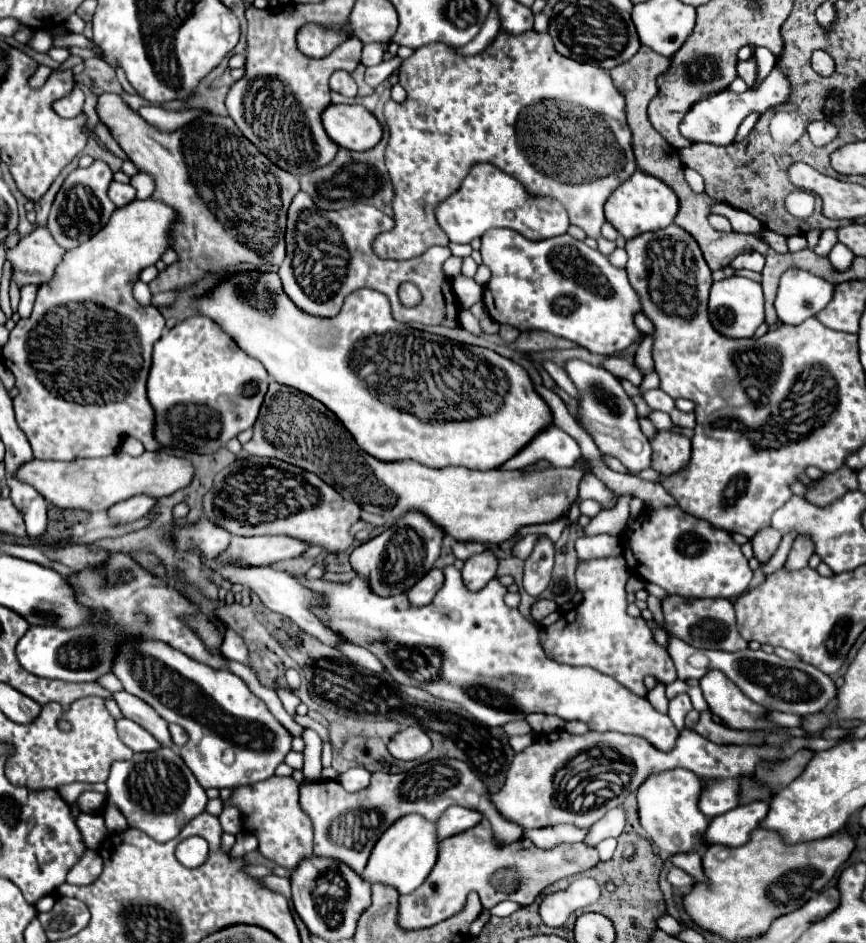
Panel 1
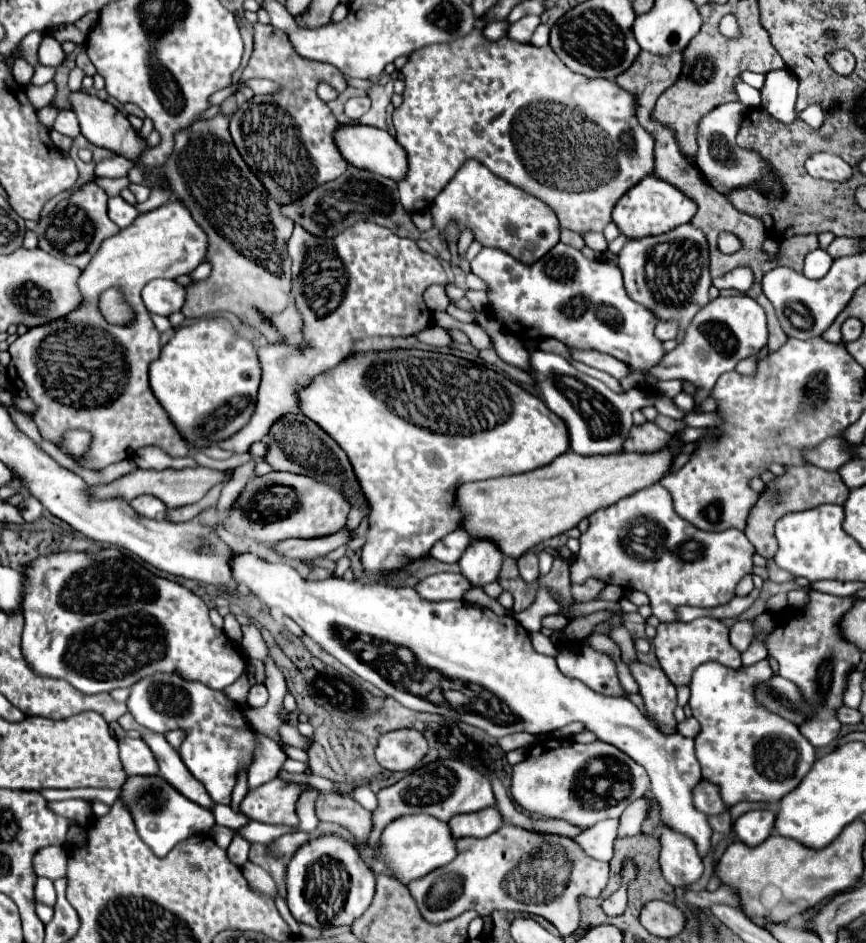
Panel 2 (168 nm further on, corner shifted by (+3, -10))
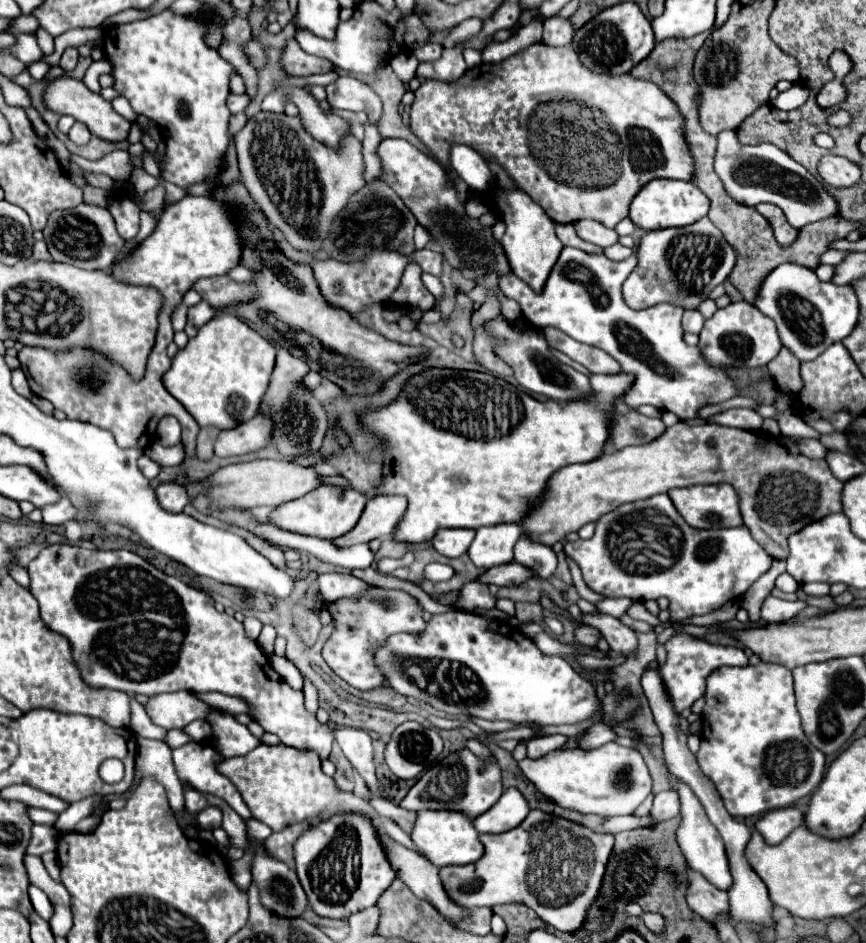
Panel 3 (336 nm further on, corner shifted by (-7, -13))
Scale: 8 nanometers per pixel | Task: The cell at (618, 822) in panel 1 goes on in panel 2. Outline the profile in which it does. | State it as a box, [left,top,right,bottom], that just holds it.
[618,799,648,839]

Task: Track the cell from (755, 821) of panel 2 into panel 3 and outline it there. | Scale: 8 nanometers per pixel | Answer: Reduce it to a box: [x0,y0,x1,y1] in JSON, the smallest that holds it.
[756,806,804,844]

